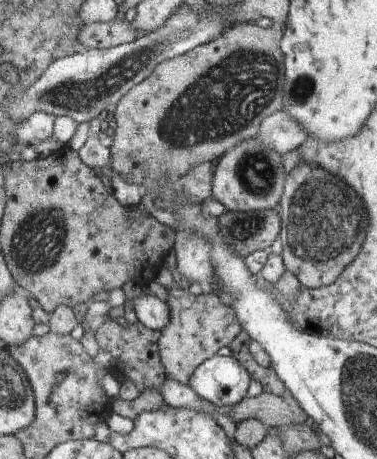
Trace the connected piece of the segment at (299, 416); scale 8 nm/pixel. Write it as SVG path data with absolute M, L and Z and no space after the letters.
M262 392L256 397L243 398L241 402L228 409L218 409L227 413L229 418L261 420L267 428L279 424L304 424L307 412L299 406L293 395L275 396Z

